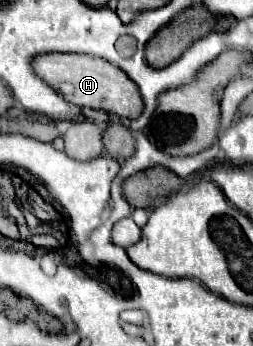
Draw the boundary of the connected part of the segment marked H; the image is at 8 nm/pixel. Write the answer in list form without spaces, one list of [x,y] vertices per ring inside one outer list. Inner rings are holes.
[[[51,52],[51,54],[35,56],[31,66],[41,80],[45,80],[55,92],[63,94],[63,98],[71,104],[101,108],[105,112],[119,114],[121,118],[137,118],[143,110],[143,100],[135,84],[127,78],[127,74],[121,68],[117,68],[115,64],[109,64],[103,58],[95,58],[87,54],[73,54],[73,52],[71,54]]]

